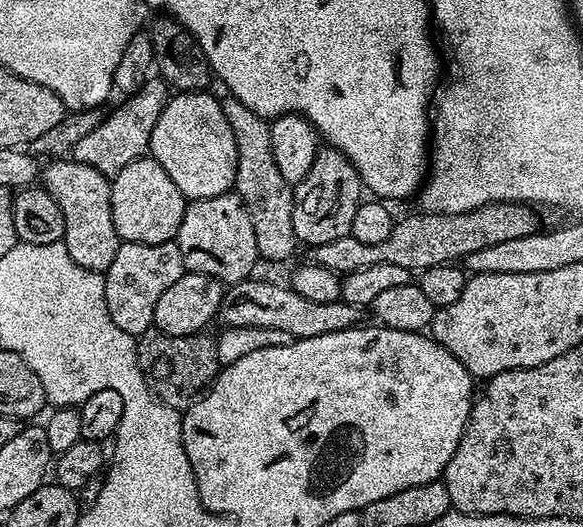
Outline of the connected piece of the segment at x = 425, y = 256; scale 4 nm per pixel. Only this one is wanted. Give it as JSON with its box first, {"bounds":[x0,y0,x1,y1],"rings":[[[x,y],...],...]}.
{"bounds":[313,201,539,275],"rings":[[[494,201],[467,213],[424,213],[415,211],[407,217],[399,216],[392,227],[392,235],[384,243],[360,243],[355,237],[332,239],[332,243],[313,246],[313,264],[323,265],[333,273],[345,275],[372,263],[396,263],[411,271],[421,271],[449,265],[465,259],[472,251],[504,243],[504,239],[524,239],[524,235],[539,232],[538,217],[533,208],[516,201]]]}

